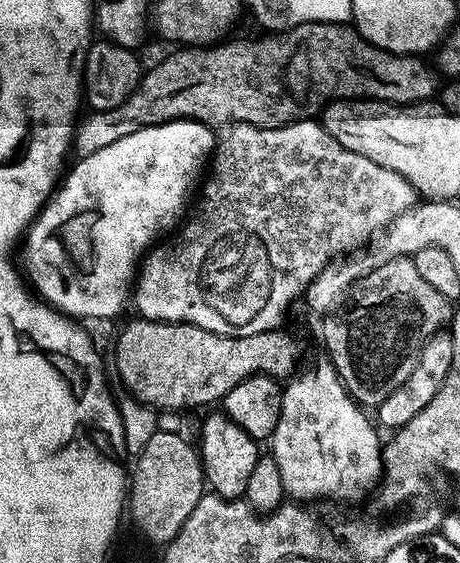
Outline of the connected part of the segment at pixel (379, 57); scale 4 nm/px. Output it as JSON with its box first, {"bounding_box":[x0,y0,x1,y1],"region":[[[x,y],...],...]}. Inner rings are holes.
{"bounding_box":[75,23,439,156],"region":[[[301,23],[297,26],[291,26],[284,33],[273,33],[267,38],[270,39],[237,39],[234,43],[218,42],[216,45],[201,46],[193,45],[188,49],[177,49],[174,55],[169,55],[162,61],[158,67],[153,67],[144,72],[141,76],[141,82],[123,101],[123,105],[115,105],[115,109],[106,111],[90,110],[89,116],[82,118],[75,128],[75,151],[78,156],[90,155],[95,153],[95,149],[103,149],[103,145],[109,145],[111,141],[117,141],[119,137],[127,137],[127,133],[135,133],[144,127],[150,127],[156,123],[169,123],[173,119],[193,119],[196,123],[205,123],[208,127],[214,129],[224,128],[226,125],[235,123],[253,123],[257,127],[275,127],[282,123],[290,122],[302,114],[304,107],[313,107],[316,103],[320,105],[328,104],[338,97],[364,97],[367,99],[376,99],[382,103],[395,103],[398,105],[421,105],[438,94],[439,75],[432,66],[424,63],[424,58],[416,55],[392,55],[389,51],[376,47],[368,43],[361,35],[358,35],[352,26],[344,23]]]}

